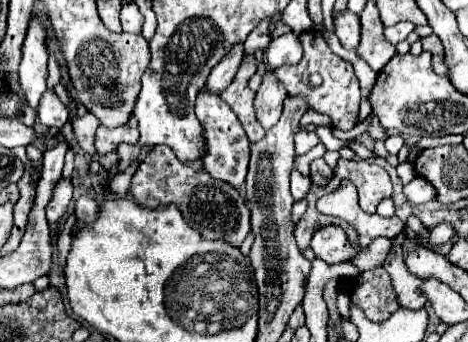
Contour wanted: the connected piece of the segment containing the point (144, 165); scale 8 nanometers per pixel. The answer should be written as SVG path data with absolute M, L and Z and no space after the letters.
M156 145L154 151L150 151L148 157L140 163L136 175L132 177L130 191L140 205L150 209L174 203L180 209L184 221L190 227L198 229L204 239L220 239L234 247L240 247L240 243L250 233L250 211L240 191L224 181L210 179L210 175L202 171L202 161L178 161L166 145Z

